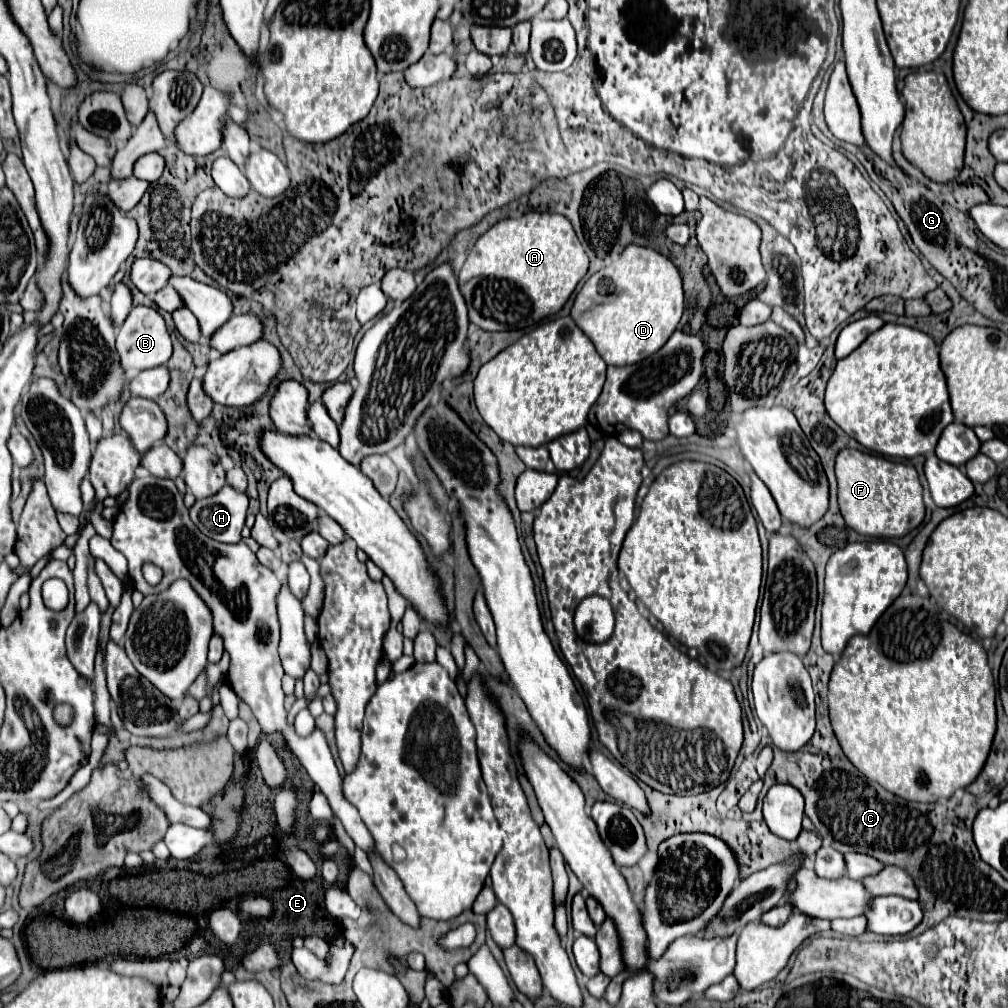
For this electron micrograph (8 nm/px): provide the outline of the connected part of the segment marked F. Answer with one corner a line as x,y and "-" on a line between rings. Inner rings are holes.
842,449
836,457
836,479
840,511
848,527
860,535
880,539
904,537
924,521
922,485
910,463
890,461
858,449

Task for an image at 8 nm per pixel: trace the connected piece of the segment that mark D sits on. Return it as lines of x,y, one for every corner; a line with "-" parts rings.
628,245
622,257
596,271
578,291
572,319
590,337
608,365
632,365
656,353
676,331
684,311
684,291
678,267
654,249

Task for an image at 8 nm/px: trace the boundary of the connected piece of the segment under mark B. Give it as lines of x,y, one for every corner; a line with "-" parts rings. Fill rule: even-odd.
144,305
134,307
120,327
120,333
116,337
116,351
120,355
120,365
128,375
168,363
172,355
172,341
162,315
152,307
144,307

